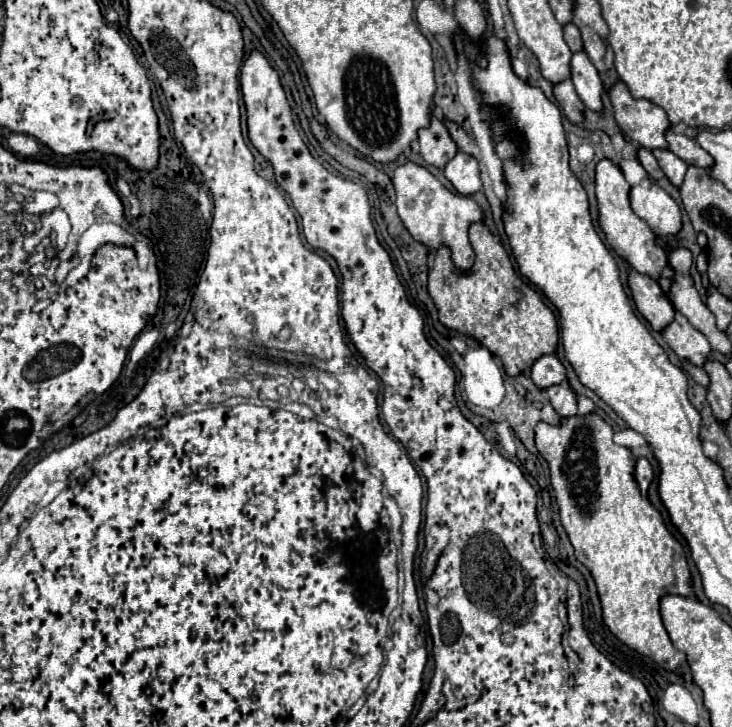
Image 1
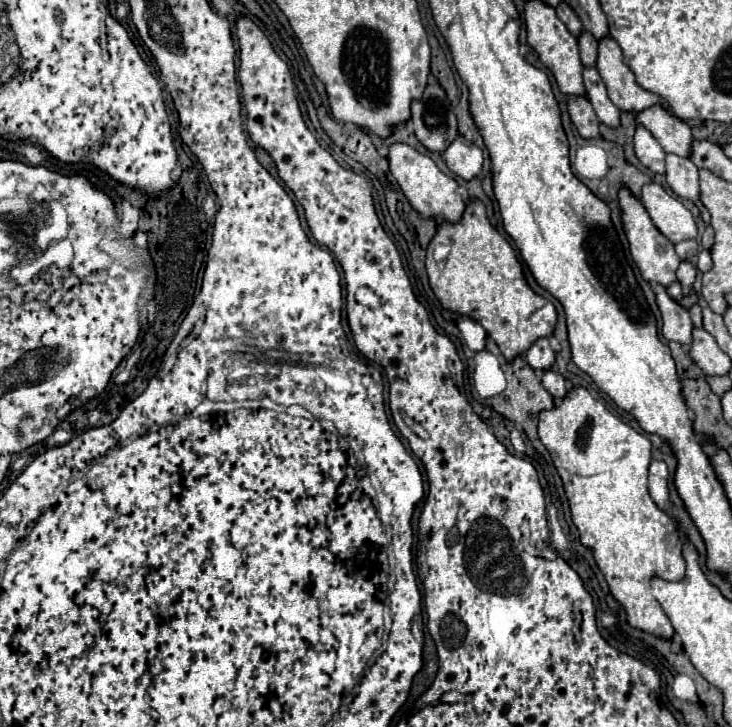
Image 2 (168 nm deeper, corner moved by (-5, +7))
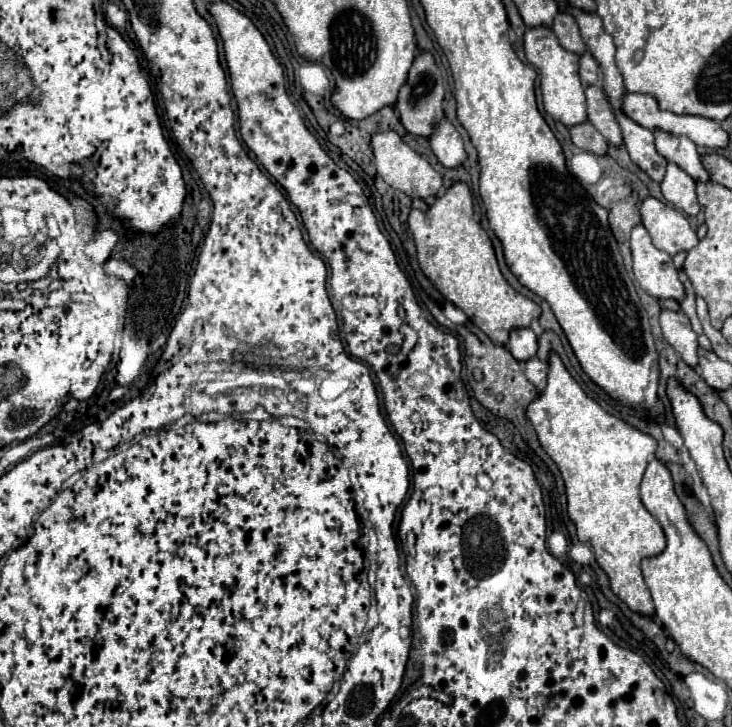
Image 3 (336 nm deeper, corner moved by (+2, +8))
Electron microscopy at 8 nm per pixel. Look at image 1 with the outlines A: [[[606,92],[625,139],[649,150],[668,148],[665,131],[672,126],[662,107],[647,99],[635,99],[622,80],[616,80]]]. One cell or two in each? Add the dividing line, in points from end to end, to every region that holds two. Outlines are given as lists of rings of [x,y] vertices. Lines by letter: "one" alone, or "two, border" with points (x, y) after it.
A: one

